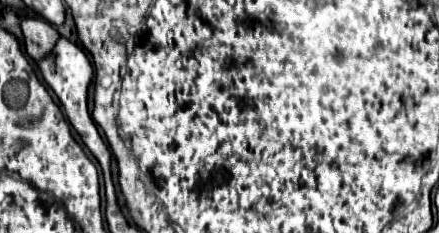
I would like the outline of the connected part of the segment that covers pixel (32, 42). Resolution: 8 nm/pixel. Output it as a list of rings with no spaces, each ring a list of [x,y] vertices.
[[[27,17],[21,21],[21,31],[25,37],[25,51],[35,61],[47,57],[47,53],[51,53],[53,49],[55,37],[59,37],[59,33],[51,23],[47,23],[45,19],[33,19],[33,17]]]

